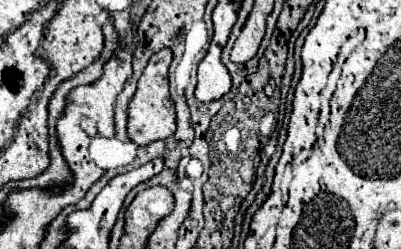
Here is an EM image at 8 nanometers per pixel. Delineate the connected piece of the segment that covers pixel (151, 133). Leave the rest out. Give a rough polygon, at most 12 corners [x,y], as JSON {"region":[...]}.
{"region":[[171,49],[157,51],[127,105],[135,145],[167,139],[175,127],[169,97]]}

